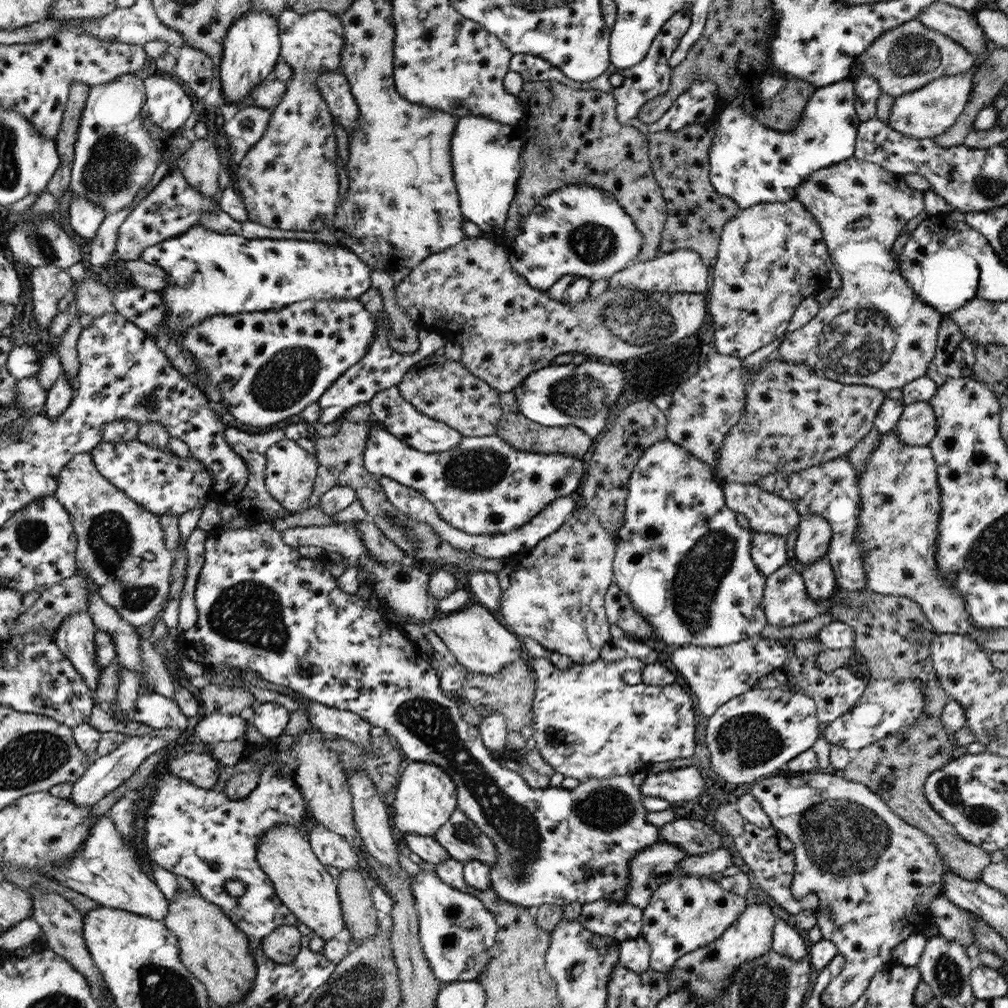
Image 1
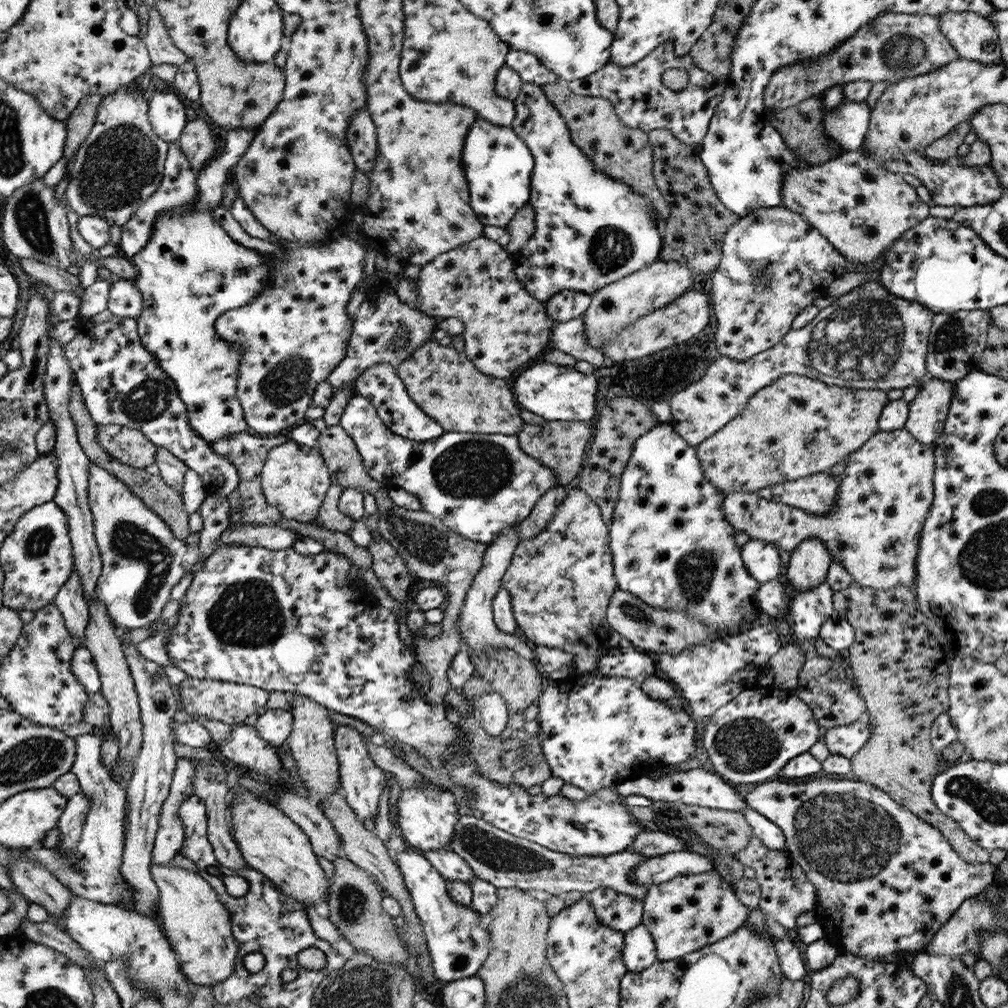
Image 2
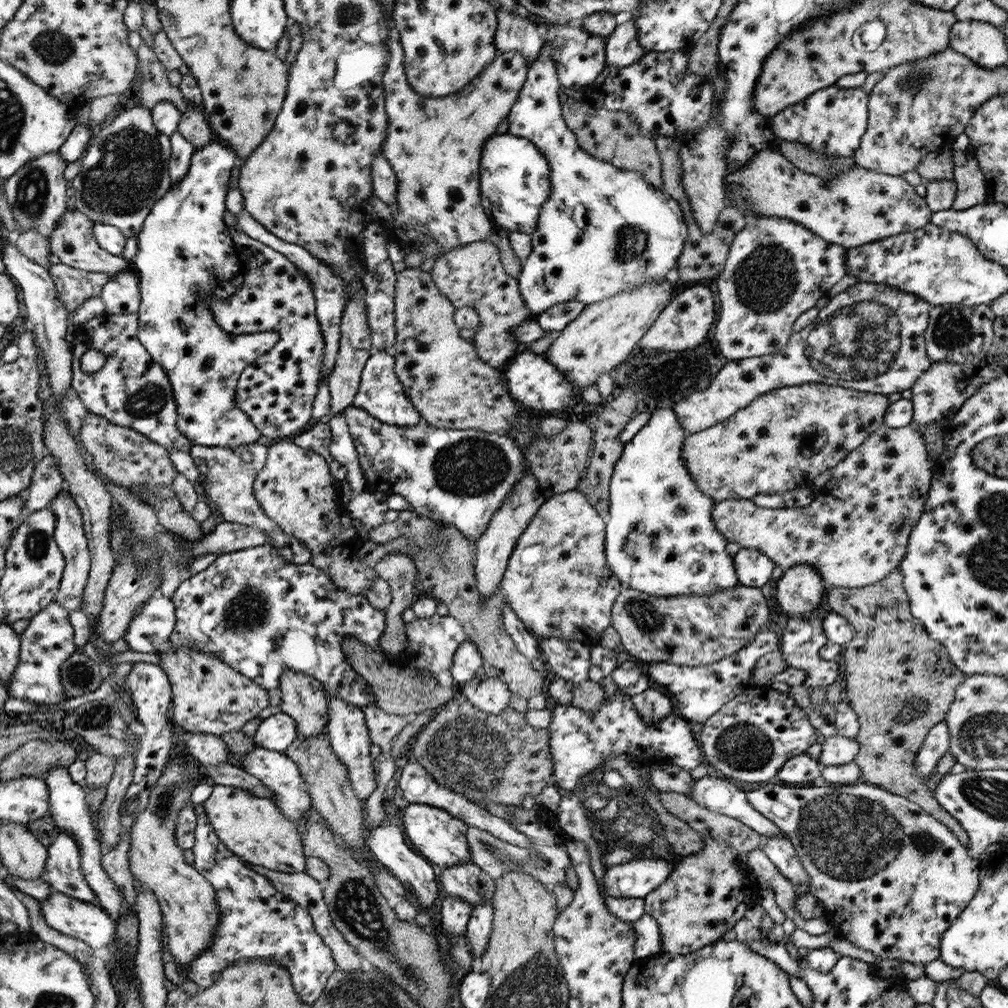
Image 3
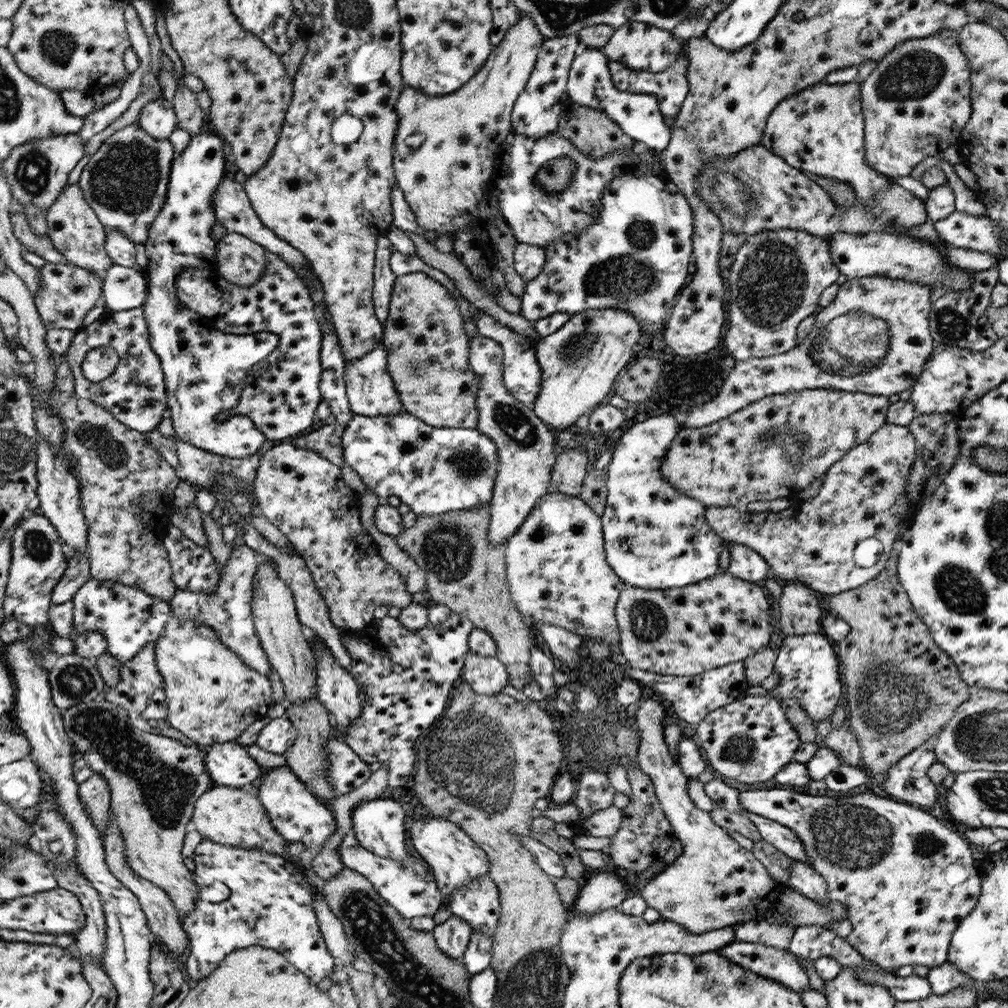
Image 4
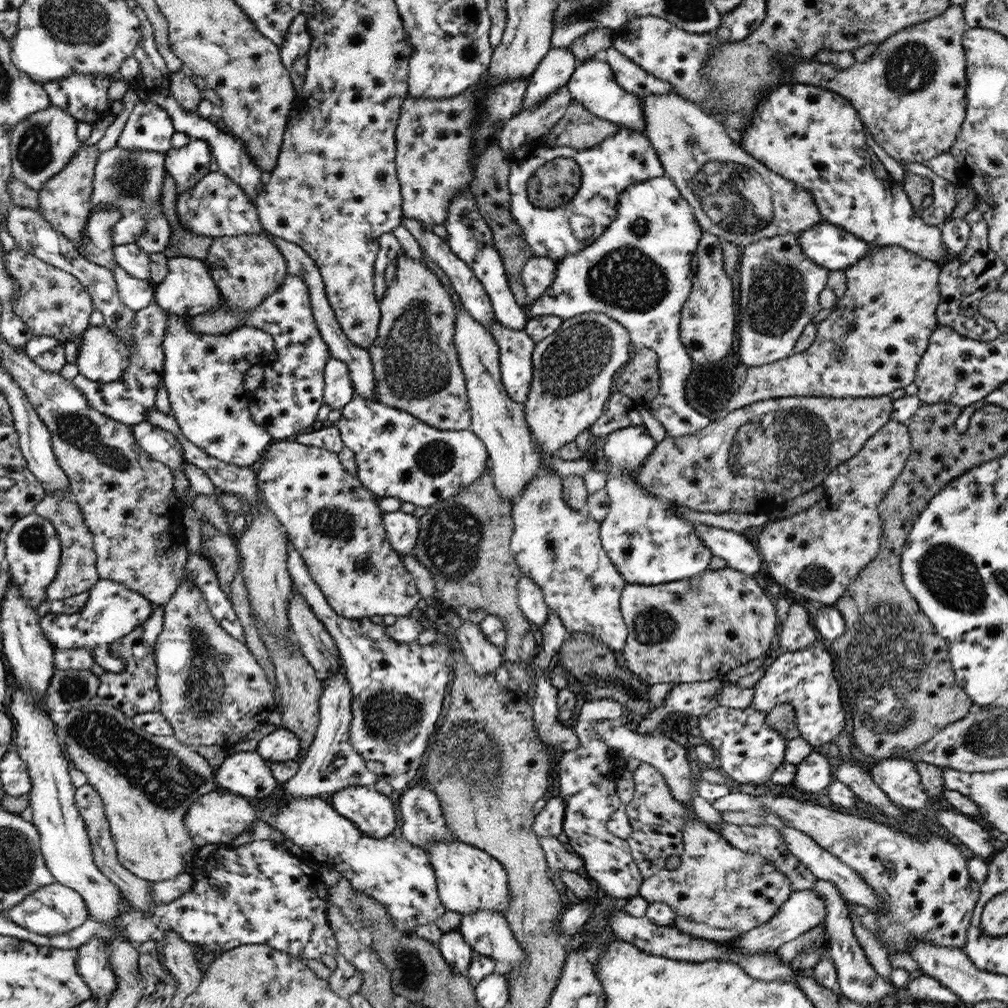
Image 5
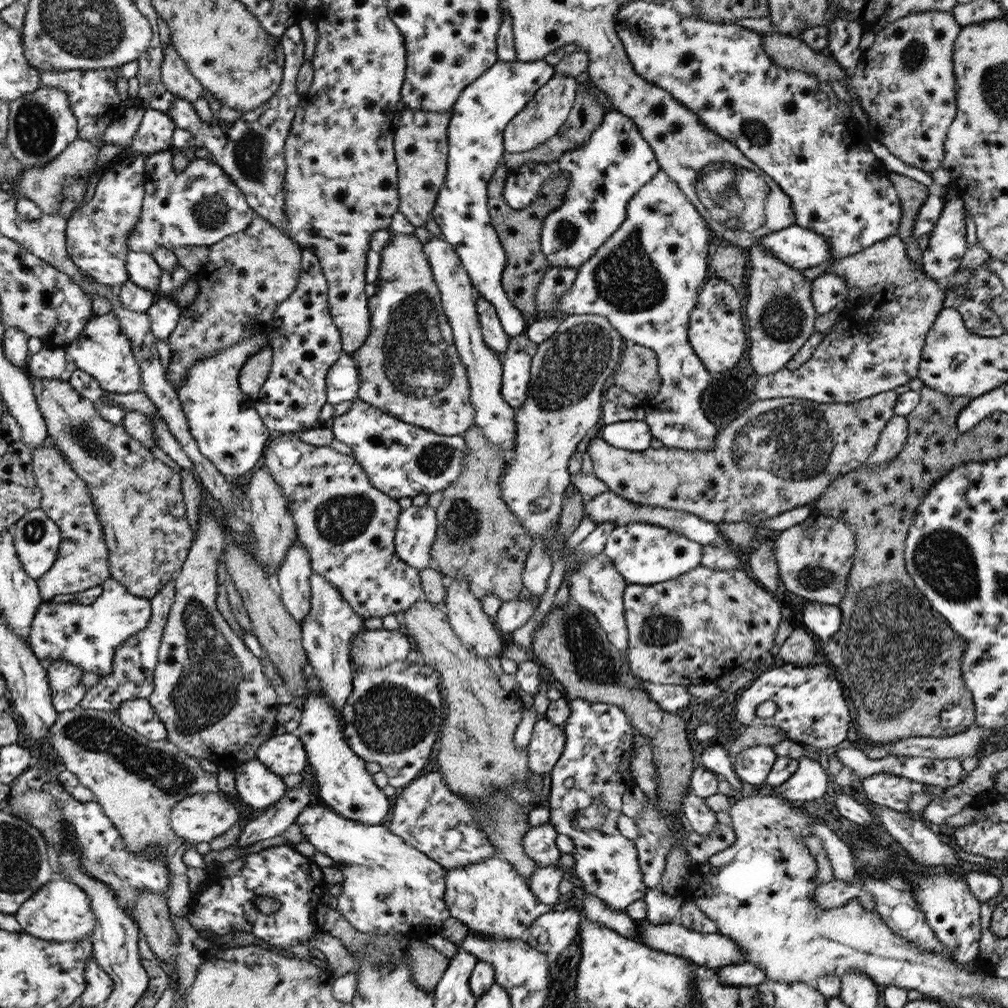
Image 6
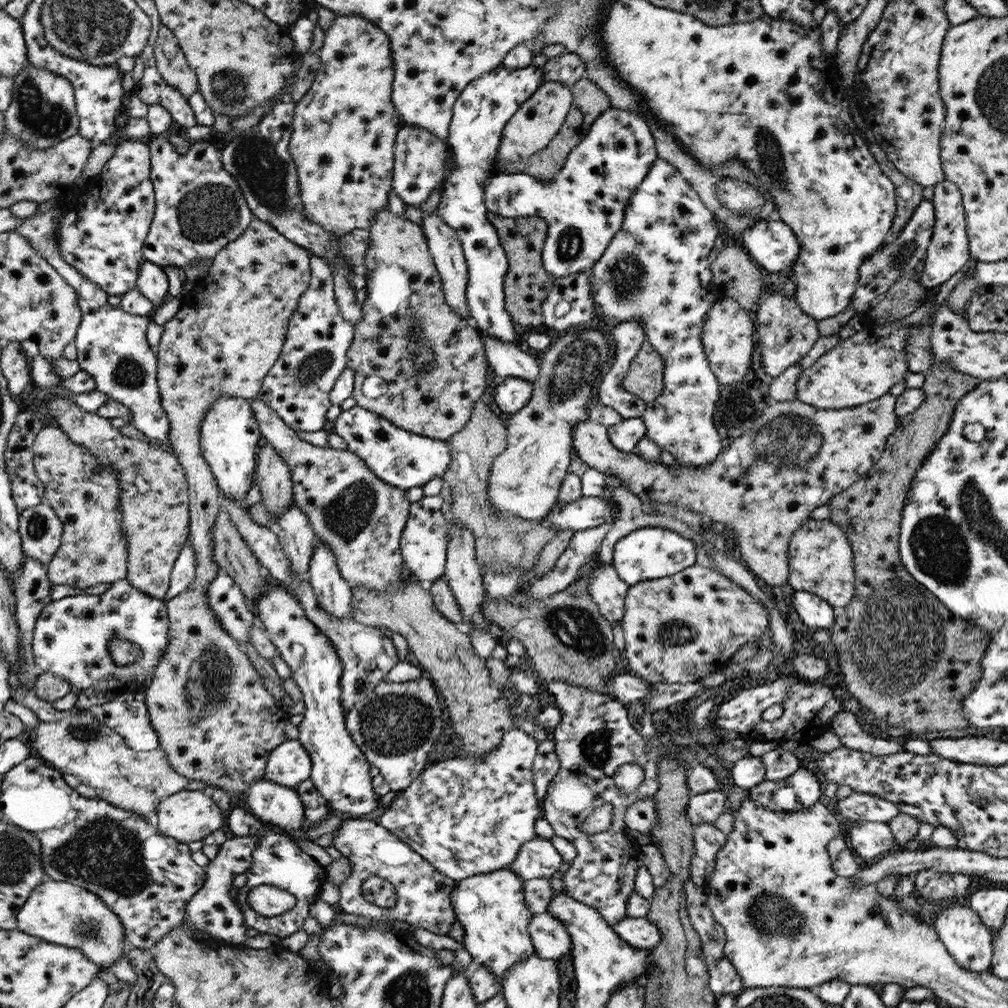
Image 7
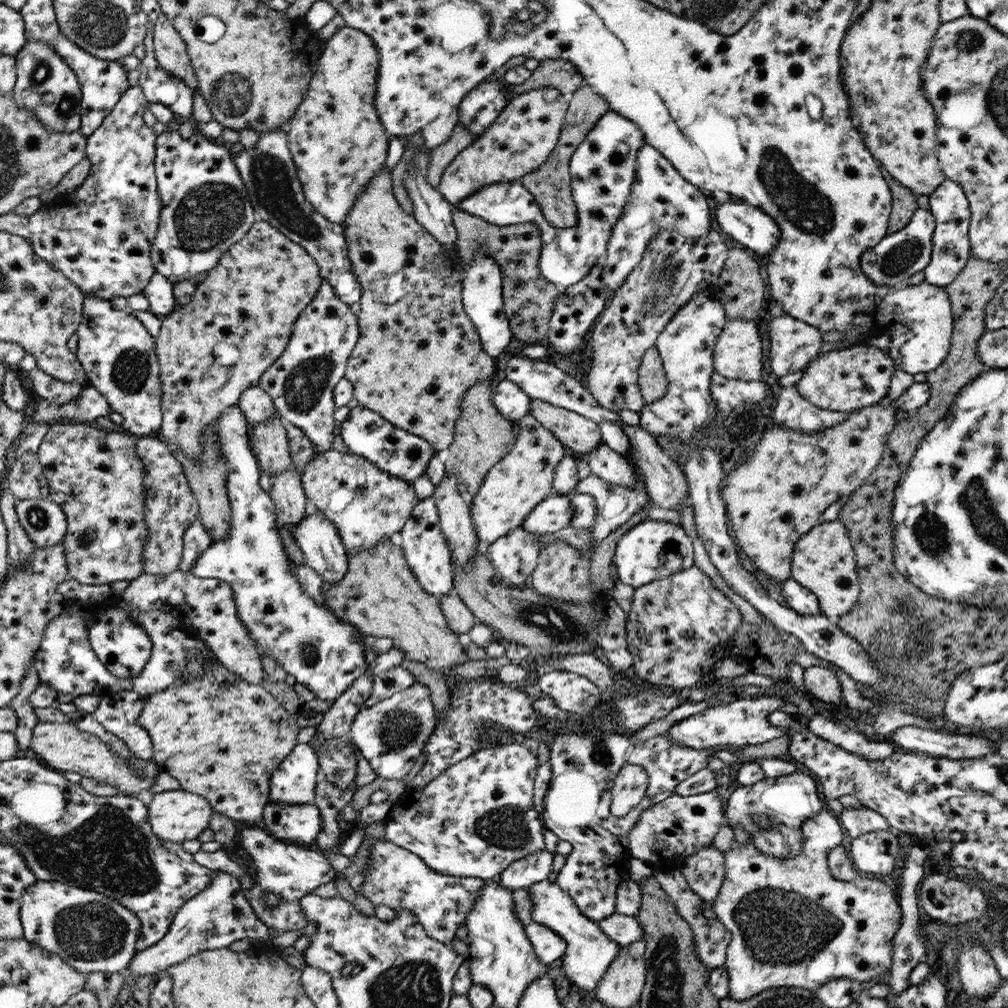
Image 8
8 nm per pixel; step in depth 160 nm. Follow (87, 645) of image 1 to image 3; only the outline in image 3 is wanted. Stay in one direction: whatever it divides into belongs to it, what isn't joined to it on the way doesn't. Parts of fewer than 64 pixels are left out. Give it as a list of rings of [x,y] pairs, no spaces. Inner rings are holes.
[[[63,486],[49,504],[49,509],[57,515],[56,541],[65,555],[64,577],[61,579],[61,589],[58,590],[56,603],[68,612],[80,610],[86,583],[91,567],[91,554],[88,546],[88,537],[83,527],[82,513],[73,497]]]

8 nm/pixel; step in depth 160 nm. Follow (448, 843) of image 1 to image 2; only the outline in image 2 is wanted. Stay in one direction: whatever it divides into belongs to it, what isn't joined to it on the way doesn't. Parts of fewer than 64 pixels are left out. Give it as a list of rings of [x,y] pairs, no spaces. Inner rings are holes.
[[[461,816],[454,827],[449,850],[461,855],[476,872],[478,878],[493,883],[498,889],[519,888],[526,891],[534,889],[548,897],[563,896],[570,890],[579,890],[585,895],[596,888],[608,887],[622,894],[644,900],[647,886],[631,880],[631,872],[648,856],[637,852],[622,851],[608,856],[570,856],[556,852],[531,840],[504,832],[484,819],[475,816]]]

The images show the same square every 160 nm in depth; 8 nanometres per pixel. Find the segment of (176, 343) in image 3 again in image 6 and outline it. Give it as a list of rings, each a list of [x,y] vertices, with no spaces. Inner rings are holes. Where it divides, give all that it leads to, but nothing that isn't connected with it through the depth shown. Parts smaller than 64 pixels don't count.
[[[255,334],[248,338],[243,338],[234,346],[228,346],[226,349],[218,350],[208,358],[201,358],[194,366],[190,366],[189,373],[186,374],[184,383],[180,383],[176,387],[176,392],[180,402],[182,403],[182,410],[186,415],[186,420],[189,422],[191,435],[195,438],[200,452],[224,475],[232,478],[246,475],[250,472],[260,458],[265,456],[264,448],[268,444],[268,428],[262,422],[258,411],[253,407],[254,397],[245,393],[240,388],[240,372],[248,362],[249,358],[254,353],[261,351],[264,345],[268,344],[268,337],[264,334]]]

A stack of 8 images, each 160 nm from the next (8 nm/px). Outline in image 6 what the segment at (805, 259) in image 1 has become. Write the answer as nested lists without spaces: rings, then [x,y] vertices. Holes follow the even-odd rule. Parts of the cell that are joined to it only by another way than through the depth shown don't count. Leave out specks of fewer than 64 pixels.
[[[752,246],[746,251],[748,256],[748,277],[746,303],[746,316],[748,316],[748,340],[750,348],[746,354],[749,358],[745,361],[751,364],[751,370],[758,376],[770,375],[787,366],[787,362],[806,344],[806,341],[815,333],[815,320],[817,312],[812,302],[812,280],[802,277],[802,270],[788,266],[777,259],[776,254],[771,254],[764,247]]]

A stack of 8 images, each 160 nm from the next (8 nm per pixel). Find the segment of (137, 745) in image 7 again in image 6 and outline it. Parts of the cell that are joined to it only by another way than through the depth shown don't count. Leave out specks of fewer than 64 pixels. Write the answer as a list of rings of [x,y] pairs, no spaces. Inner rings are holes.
[[[146,699],[124,701],[115,710],[118,719],[132,730],[156,742],[166,739],[167,729]]]

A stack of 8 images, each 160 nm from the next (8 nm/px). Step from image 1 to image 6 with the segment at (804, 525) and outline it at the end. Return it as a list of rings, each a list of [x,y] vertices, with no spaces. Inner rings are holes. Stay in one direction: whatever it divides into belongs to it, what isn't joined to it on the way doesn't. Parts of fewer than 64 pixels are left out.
[[[794,628],[778,651],[779,659],[800,667],[818,665],[815,639],[805,628]]]

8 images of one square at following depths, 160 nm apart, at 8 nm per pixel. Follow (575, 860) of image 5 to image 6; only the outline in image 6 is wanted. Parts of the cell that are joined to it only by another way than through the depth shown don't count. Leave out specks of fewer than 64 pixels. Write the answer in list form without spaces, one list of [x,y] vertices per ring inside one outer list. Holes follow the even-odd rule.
[[[552,865],[552,867],[539,868],[532,874],[529,888],[537,895],[537,899],[541,904],[554,905],[558,900],[560,893],[558,886],[564,877],[570,874],[561,865]]]

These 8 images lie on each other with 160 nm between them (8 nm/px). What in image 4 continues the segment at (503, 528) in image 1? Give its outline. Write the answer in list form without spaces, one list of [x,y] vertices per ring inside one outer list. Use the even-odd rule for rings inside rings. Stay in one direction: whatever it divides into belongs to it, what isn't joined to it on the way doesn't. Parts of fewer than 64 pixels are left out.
[[[402,411],[395,415],[378,415],[366,416],[354,413],[352,418],[347,422],[343,430],[342,446],[344,449],[344,460],[348,463],[362,479],[366,488],[377,494],[382,501],[385,501],[389,496],[397,496],[401,502],[410,506],[410,510],[414,514],[419,515],[435,515],[436,513],[448,513],[451,510],[468,510],[477,508],[478,505],[490,503],[493,498],[494,486],[496,486],[496,478],[500,474],[500,455],[498,455],[498,446],[488,435],[477,428],[470,427],[442,427],[438,428],[430,426],[429,423],[422,422],[417,416]]]

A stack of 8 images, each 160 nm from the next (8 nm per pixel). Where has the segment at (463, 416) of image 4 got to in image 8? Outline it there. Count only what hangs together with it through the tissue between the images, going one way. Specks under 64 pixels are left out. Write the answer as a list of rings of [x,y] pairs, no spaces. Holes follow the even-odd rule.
[[[388,168],[382,170],[369,188],[361,194],[356,200],[346,221],[342,221],[341,227],[346,230],[346,236],[349,240],[349,259],[352,262],[352,271],[357,275],[357,281],[361,283],[361,310],[357,316],[360,321],[361,338],[353,349],[352,356],[349,357],[347,380],[353,387],[353,398],[356,398],[360,405],[369,407],[377,411],[382,418],[389,420],[396,427],[410,431],[420,438],[426,439],[426,442],[432,443],[435,449],[444,455],[444,451],[453,444],[453,438],[456,436],[456,424],[461,416],[461,402],[464,401],[465,394],[472,386],[480,381],[487,381],[494,373],[494,357],[486,354],[481,345],[480,335],[468,315],[462,307],[462,281],[465,278],[466,271],[461,263],[455,263],[446,254],[445,247],[434,238],[425,227],[414,218],[402,210],[396,195],[392,189],[392,178]]]

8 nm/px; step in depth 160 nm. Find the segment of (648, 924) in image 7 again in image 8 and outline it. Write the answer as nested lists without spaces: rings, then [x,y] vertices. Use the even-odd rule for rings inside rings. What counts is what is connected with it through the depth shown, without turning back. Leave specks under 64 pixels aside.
[[[615,912],[608,918],[603,918],[598,922],[598,925],[600,925],[601,930],[606,933],[610,940],[617,942],[622,947],[644,939],[644,929],[640,927],[640,923],[634,915]]]

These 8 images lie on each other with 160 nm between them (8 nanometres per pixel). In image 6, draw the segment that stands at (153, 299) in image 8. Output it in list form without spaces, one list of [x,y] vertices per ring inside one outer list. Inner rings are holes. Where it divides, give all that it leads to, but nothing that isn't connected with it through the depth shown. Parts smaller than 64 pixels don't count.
[[[129,251],[128,271],[129,280],[140,288],[152,292],[159,289],[161,268],[151,254]]]

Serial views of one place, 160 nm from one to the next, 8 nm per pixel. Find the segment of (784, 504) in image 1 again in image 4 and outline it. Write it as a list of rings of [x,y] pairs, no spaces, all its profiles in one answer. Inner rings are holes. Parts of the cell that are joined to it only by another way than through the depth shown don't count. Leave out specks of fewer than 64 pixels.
[[[890,423],[882,425],[872,436],[862,444],[855,446],[852,450],[849,450],[840,460],[834,462],[834,464],[825,472],[822,477],[822,485],[818,494],[807,501],[803,501],[803,504],[796,507],[788,507],[778,512],[766,511],[760,513],[754,513],[753,511],[738,510],[736,506],[710,506],[707,507],[705,512],[705,519],[709,522],[710,528],[722,537],[725,541],[730,543],[736,543],[741,545],[748,545],[748,548],[755,550],[760,556],[764,557],[764,560],[769,564],[771,576],[778,580],[780,583],[794,583],[795,581],[806,584],[808,589],[812,592],[816,591],[825,595],[838,595],[848,590],[859,588],[864,584],[874,580],[876,575],[886,566],[886,561],[890,558],[894,544],[897,542],[897,538],[902,536],[900,533],[899,522],[903,519],[908,502],[907,497],[907,482],[909,479],[910,471],[912,470],[915,456],[916,456],[916,443],[914,435],[908,430],[907,426],[896,426]],[[867,538],[877,538],[884,544],[884,550],[882,550],[882,556],[880,560],[872,566],[872,568],[864,568],[856,566],[854,564],[854,548],[861,540]]]

